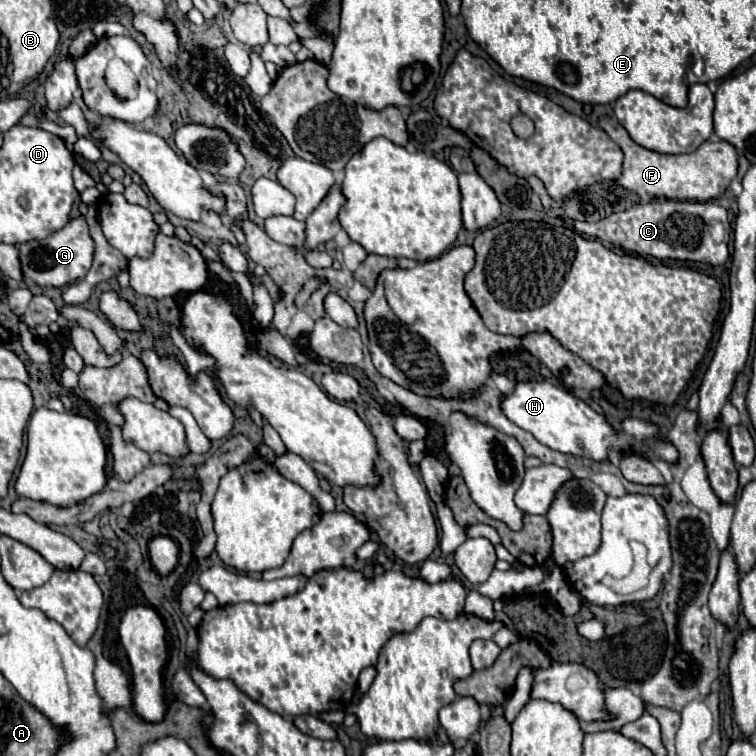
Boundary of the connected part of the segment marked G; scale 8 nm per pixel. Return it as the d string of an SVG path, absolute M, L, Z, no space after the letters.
M84 216L72 218L62 230L56 234L44 238L44 240L30 240L18 246L20 252L20 264L22 264L22 276L26 282L38 286L38 288L60 288L68 282L82 280L86 272L92 266L94 258L94 240L88 232L88 224Z

